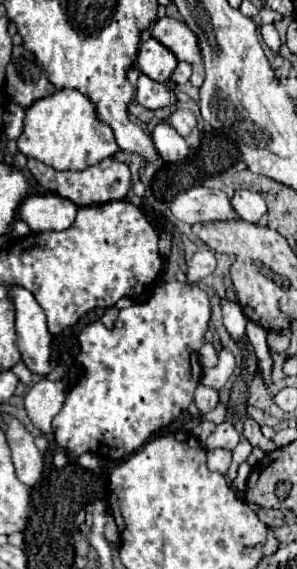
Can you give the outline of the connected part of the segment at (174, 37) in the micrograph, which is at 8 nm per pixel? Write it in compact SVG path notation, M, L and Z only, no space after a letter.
M171 17L157 19L151 35L157 37L157 41L161 41L167 49L171 49L179 61L191 63L193 75L191 75L189 81L195 87L201 87L203 79L205 79L205 67L203 67L197 35L185 23L175 21Z

